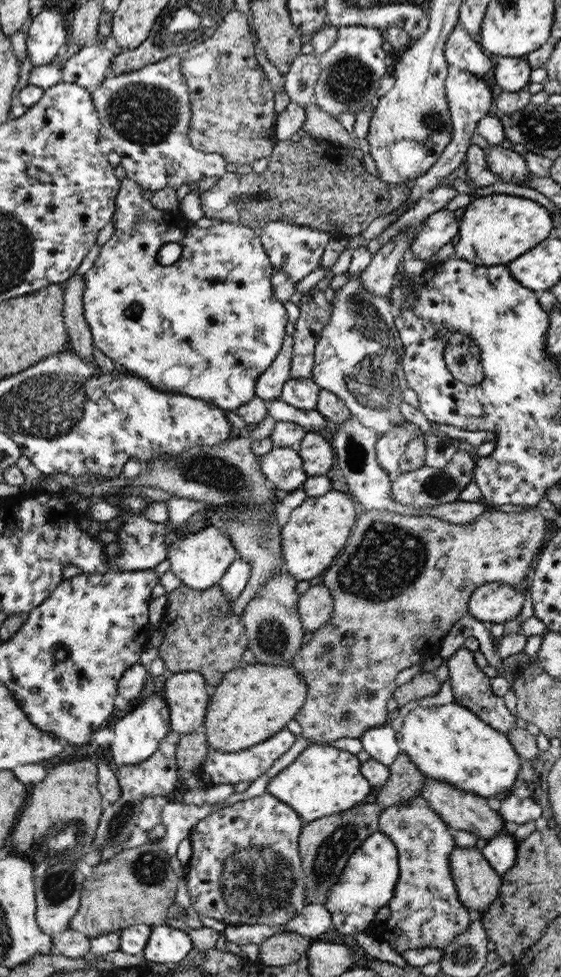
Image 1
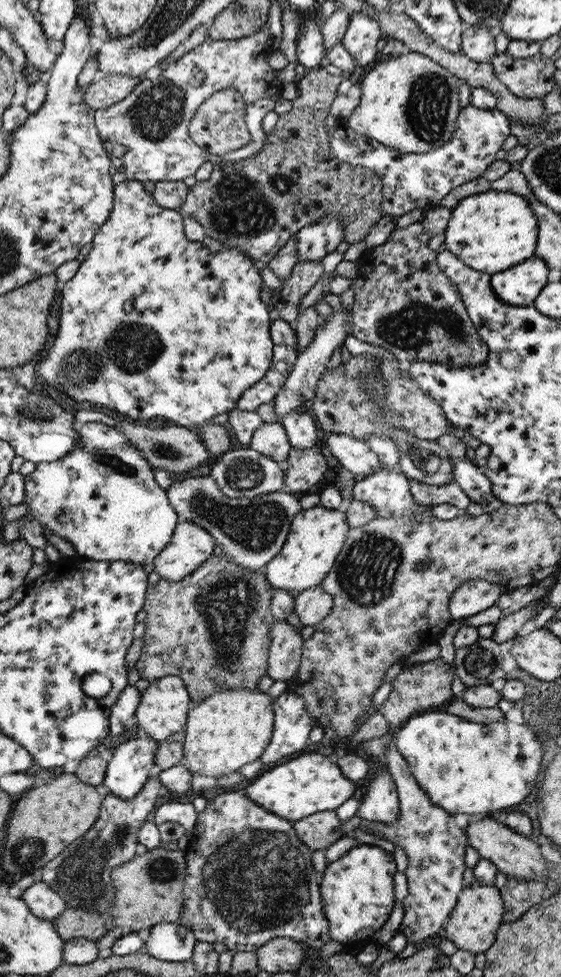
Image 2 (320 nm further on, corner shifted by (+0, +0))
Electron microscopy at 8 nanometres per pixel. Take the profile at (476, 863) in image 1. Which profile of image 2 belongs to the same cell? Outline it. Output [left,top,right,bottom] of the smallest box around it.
[445,875,506,953]

